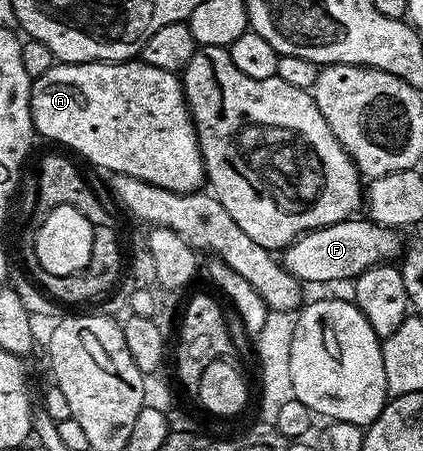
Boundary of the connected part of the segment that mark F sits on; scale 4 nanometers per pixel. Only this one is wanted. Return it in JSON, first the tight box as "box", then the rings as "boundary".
{"box":[283,218,403,285],"boundary":[[[350,218],[343,222],[335,222],[331,226],[316,228],[297,237],[284,249],[283,263],[285,269],[296,280],[306,285],[333,284],[336,280],[349,282],[371,266],[396,261],[403,252],[401,236],[402,233],[398,229],[376,224],[374,220]]]}

